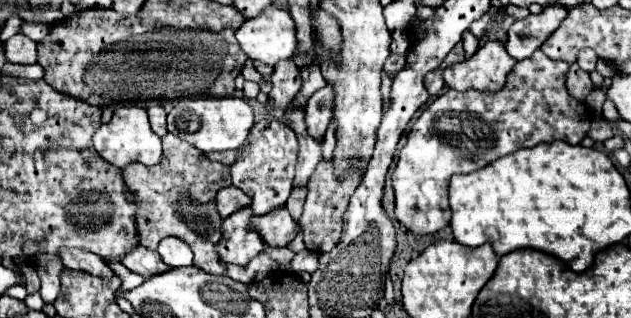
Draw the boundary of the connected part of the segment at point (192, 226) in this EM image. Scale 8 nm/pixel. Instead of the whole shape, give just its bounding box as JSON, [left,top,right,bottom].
[122,133,230,275]

